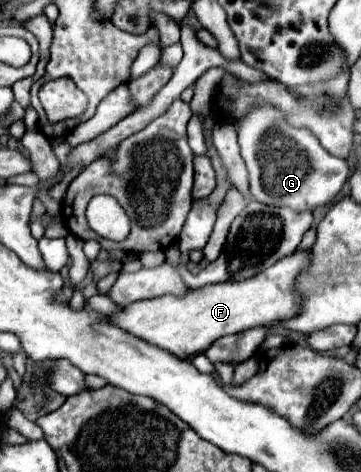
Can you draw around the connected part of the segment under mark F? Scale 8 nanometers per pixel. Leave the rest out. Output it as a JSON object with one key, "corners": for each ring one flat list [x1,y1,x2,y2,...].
{"corners":[[294,252,278,260,268,270,244,282,224,282,190,290,184,298,164,296,152,300,138,300,120,312,108,316,108,322,144,342,150,342,178,358,194,358,204,352,216,338,238,334,248,328,274,324,292,318,298,312,298,294,294,292,296,274,308,264,308,252]]}

